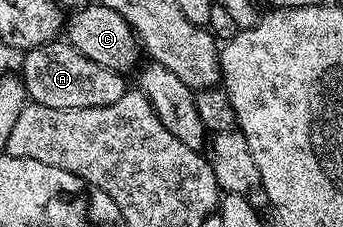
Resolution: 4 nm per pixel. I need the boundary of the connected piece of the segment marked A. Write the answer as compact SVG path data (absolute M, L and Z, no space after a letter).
M54 41L24 52L19 78L25 84L26 96L51 109L95 109L115 105L127 90L126 76L103 65L95 65L91 57L83 57L68 41Z

